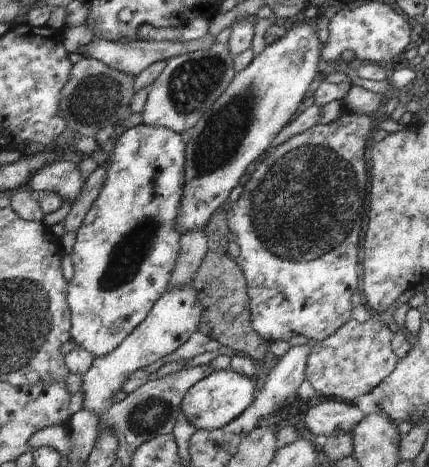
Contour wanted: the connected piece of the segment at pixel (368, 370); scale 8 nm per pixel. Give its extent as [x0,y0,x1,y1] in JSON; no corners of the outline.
[304,314,398,402]

